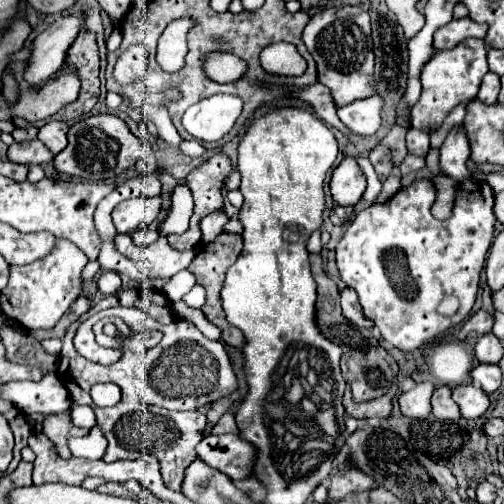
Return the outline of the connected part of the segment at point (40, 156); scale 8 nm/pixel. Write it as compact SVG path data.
M31 140L31 142L15 142L7 150L7 158L17 164L45 164L53 160L53 154L45 148L43 142Z

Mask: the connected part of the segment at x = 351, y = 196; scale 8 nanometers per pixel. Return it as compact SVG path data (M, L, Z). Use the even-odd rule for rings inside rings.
M343 158L343 162L333 170L329 188L339 206L355 206L363 198L367 184L355 158Z

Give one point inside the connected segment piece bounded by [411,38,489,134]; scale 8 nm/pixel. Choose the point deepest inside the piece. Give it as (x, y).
(451, 77)

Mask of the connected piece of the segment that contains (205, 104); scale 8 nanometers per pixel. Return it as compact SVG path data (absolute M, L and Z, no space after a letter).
M215 94L193 104L182 117L185 130L199 140L215 142L221 140L235 124L243 108L243 102L237 96Z

